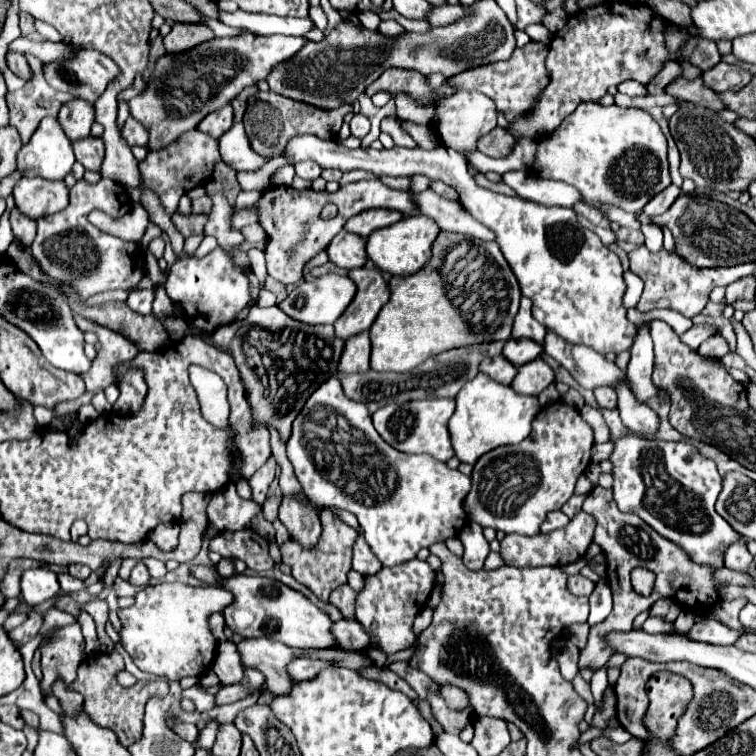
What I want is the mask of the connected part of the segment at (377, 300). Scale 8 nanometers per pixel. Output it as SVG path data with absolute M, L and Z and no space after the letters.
M352 269L350 279L356 283L358 291L348 309L342 313L342 317L334 323L336 335L344 341L352 335L358 335L372 327L378 311L388 303L390 289L380 271L376 269Z

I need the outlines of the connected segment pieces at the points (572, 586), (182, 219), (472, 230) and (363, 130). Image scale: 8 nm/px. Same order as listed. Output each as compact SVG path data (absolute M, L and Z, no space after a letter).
M576 573L576 575L568 577L568 589L570 589L572 595L586 595L588 597L594 589L594 583L590 579L582 577L580 573Z
M176 211L172 215L172 221L174 221L174 225L178 227L178 231L184 237L190 237L190 235L196 235L196 233L202 233L204 231L204 225L208 221L208 215L182 215L182 213Z
M434 191L414 193L414 201L418 205L418 213L434 219L440 229L462 233L468 237L478 237L482 241L494 241L492 229L486 229L480 221L476 221L458 201L448 201Z
M358 113L358 115L354 115L352 121L350 121L350 131L352 131L354 137L362 139L362 137L370 131L370 121L368 121L362 113Z

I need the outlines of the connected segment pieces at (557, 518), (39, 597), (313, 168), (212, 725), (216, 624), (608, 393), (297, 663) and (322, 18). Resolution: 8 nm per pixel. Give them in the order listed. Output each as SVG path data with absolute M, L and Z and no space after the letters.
M554 511L554 513L550 513L550 515L546 517L546 521L540 525L540 531L542 531L542 533L550 533L550 531L554 531L554 529L564 527L568 521L570 521L570 519L568 519L564 513Z
M26 569L22 573L22 581L20 581L20 595L28 605L40 605L46 599L56 597L60 585L56 579L56 573L52 573L50 569Z
M302 161L302 163L298 163L298 165L294 165L296 167L296 175L298 177L302 177L302 179L310 179L310 181L314 181L316 177L320 177L320 165L318 163L314 163L314 161Z
M208 721L206 727L200 731L198 735L198 741L194 741L194 749L212 749L214 745L214 737L216 737L216 731L218 731L218 723L216 721Z
M222 613L210 615L210 629L212 629L212 635L214 635L218 641L224 641L224 639L226 639L226 635L224 635L224 617L222 617Z
M610 387L594 389L594 395L596 395L596 401L598 401L600 407L604 407L604 409L616 409L616 405L618 405L618 397L616 397L614 389L610 389Z
M294 659L288 665L288 669L290 669L290 677L294 677L296 681L304 681L304 679L314 679L328 665L330 663L316 661L316 659Z
M320 6L310 7L308 15L318 29L322 31L326 29L326 25L328 25L327 17Z

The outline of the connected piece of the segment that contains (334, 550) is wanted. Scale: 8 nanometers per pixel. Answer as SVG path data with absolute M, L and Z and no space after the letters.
M322 509L320 519L322 519L322 537L318 539L318 545L314 545L314 549L302 549L298 541L288 539L286 543L280 545L280 553L282 553L282 563L292 567L292 577L298 583L306 585L320 601L328 603L330 591L346 583L350 563L352 563L352 545L358 539L358 531L354 531L344 521L340 521L332 513L332 509Z

